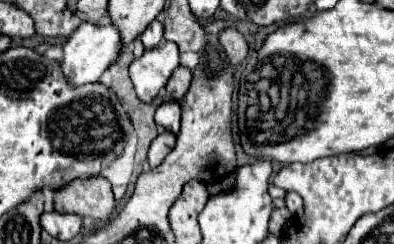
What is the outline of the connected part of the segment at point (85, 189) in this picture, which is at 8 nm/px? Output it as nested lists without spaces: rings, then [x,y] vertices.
[[[102,176],[92,180],[72,180],[54,194],[54,208],[60,214],[70,212],[106,222],[116,210],[112,184]]]

